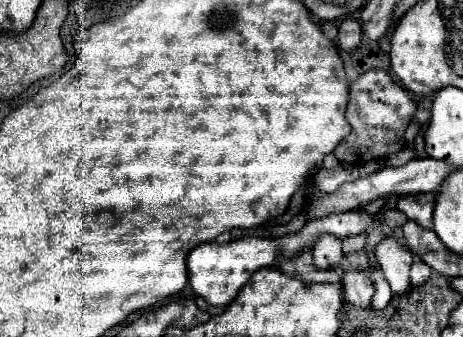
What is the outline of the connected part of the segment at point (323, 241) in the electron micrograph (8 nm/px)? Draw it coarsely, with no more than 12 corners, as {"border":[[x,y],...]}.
{"border":[[325,234],[313,250],[313,266],[331,270],[341,262],[341,240]]}

